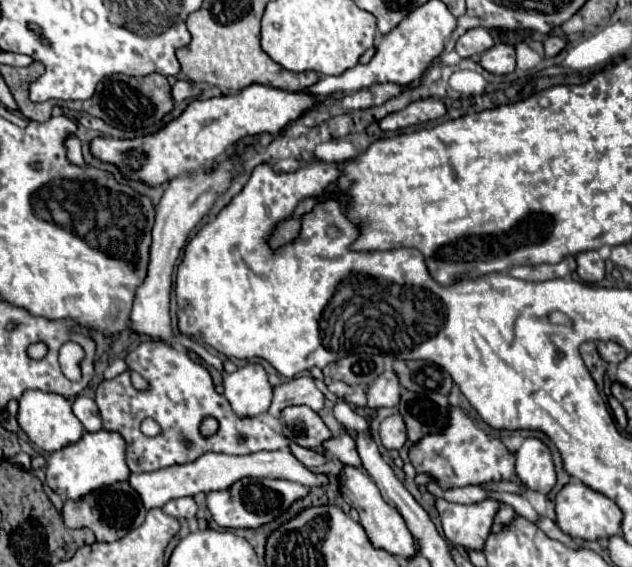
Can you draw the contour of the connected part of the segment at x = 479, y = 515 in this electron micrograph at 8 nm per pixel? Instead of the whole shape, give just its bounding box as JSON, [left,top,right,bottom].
[436,497,500,551]

